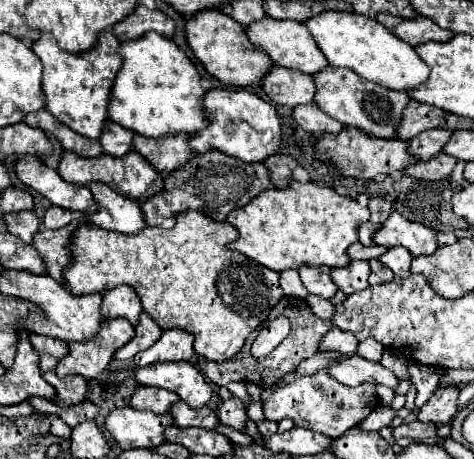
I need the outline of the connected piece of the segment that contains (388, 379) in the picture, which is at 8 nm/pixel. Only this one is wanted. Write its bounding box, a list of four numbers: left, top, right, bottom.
[329,355,399,389]

